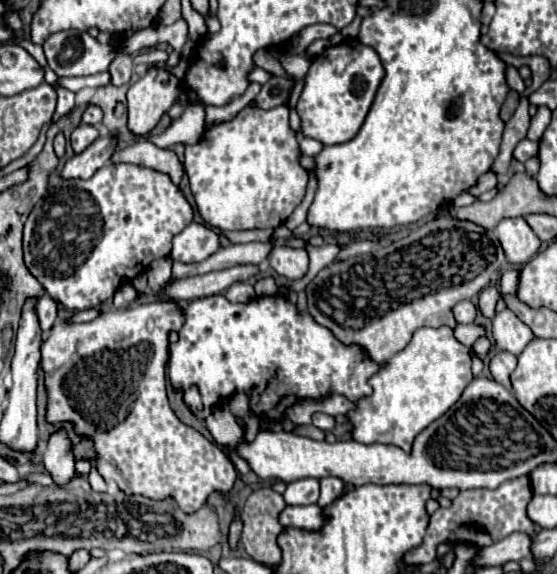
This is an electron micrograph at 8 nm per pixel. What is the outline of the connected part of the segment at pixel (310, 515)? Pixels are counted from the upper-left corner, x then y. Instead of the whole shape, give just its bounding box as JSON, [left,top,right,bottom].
[280,505,324,531]

